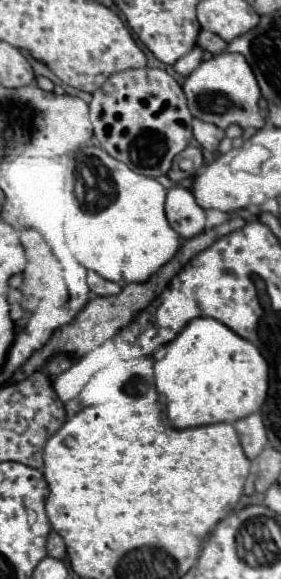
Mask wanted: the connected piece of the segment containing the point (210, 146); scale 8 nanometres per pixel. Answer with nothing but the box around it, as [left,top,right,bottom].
[194,119,224,151]

